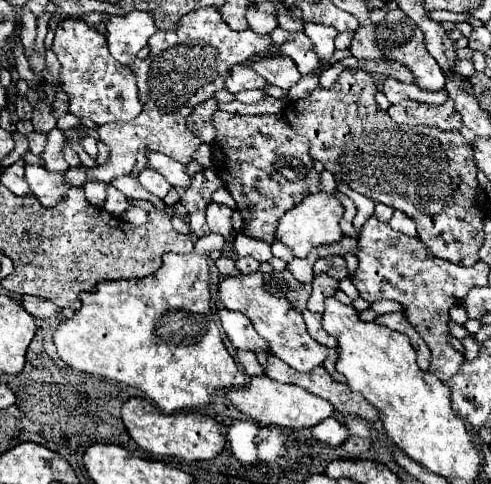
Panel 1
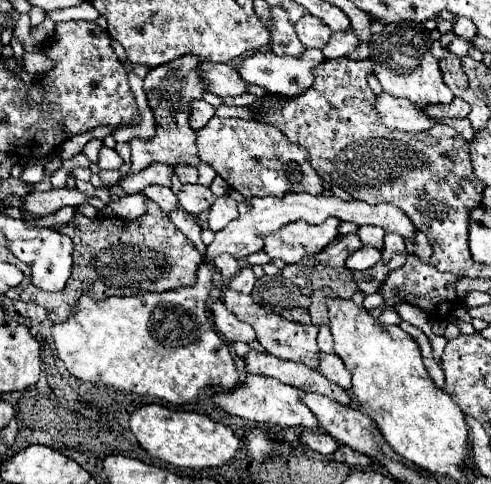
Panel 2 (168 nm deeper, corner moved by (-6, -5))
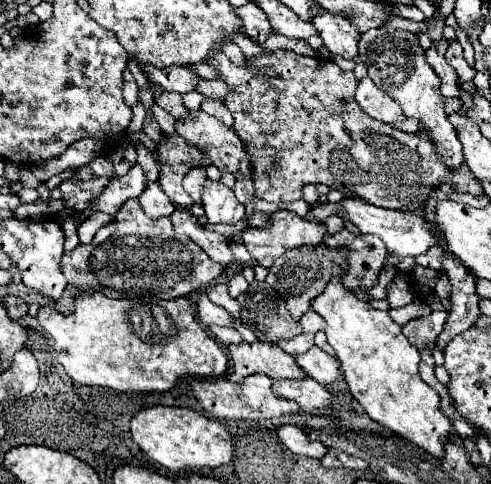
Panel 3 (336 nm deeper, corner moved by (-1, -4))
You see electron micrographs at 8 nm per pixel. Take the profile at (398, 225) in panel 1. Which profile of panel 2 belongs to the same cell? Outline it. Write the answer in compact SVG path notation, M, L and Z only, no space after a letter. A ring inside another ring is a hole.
M417 232L417 244L407 242L407 252L419 256L421 262L429 262L429 258L431 258L431 244L429 244L427 236L423 232Z

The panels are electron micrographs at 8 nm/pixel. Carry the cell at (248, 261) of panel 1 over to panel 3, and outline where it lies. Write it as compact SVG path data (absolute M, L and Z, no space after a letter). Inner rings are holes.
M236 271L236 273L232 275L232 279L228 281L228 291L230 291L230 295L232 295L232 297L238 297L238 295L244 293L246 289L248 289L248 283L246 283L242 271Z

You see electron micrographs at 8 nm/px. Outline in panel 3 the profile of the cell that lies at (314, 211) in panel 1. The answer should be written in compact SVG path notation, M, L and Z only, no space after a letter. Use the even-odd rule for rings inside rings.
M276 211L272 215L272 223L264 231L246 231L242 239L250 255L260 261L262 257L276 259L294 247L316 247L324 237L326 225L306 221L290 211Z

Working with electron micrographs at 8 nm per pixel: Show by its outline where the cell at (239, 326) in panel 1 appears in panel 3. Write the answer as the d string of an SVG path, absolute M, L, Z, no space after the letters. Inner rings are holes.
M202 293L198 297L198 317L200 317L200 323L210 327L210 325L220 325L220 327L234 327L234 321L232 317L228 315L228 311L224 307L218 307L214 305L206 293Z

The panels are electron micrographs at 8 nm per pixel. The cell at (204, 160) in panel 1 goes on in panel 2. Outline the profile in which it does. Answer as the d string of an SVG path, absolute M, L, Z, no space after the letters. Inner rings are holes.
M201 162L201 164L197 166L197 170L199 170L199 184L201 184L201 186L211 186L213 178L217 176L215 170L213 170L209 164L205 164L205 162Z

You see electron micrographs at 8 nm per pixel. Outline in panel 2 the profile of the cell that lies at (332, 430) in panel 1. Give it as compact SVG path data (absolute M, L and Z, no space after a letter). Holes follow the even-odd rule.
M303 430L301 432L301 442L307 448L311 448L313 452L319 452L319 454L333 454L339 448L339 442L325 432L307 432L307 430Z

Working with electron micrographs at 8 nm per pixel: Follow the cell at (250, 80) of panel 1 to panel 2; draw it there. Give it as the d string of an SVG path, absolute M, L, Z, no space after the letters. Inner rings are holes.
M203 62L203 64L199 64L197 72L203 76L203 82L207 84L207 92L211 92L211 94L241 96L247 90L245 80L229 64Z

